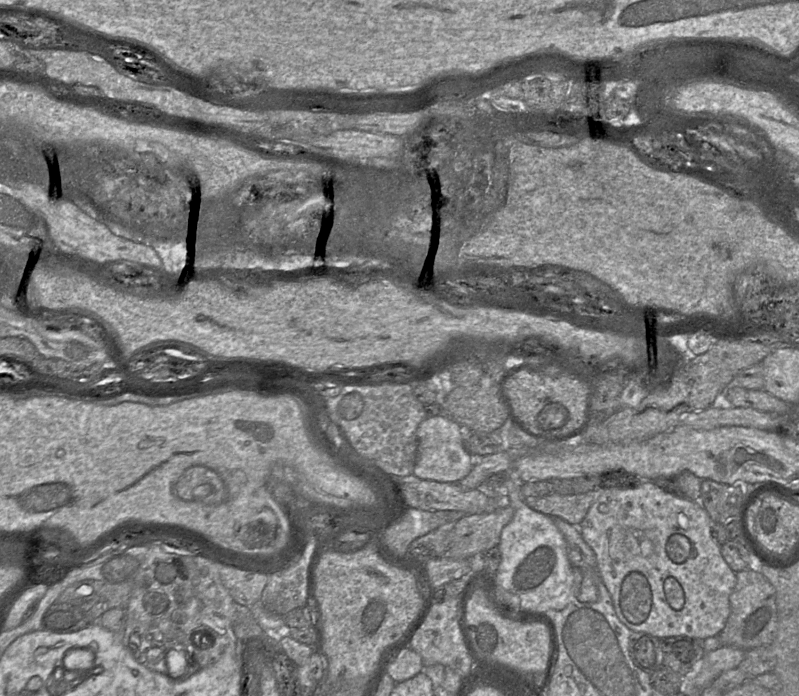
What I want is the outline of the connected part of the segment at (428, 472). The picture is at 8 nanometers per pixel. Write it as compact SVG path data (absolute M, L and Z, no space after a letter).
M437 415L423 420L417 428L417 460L413 474L425 480L459 482L466 477L474 457L465 448L466 429L447 415Z

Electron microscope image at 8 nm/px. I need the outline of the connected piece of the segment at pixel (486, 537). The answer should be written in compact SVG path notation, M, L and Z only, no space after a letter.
M511 506L490 513L468 514L453 524L453 542L442 557L468 559L474 554L498 546L504 526L513 518Z

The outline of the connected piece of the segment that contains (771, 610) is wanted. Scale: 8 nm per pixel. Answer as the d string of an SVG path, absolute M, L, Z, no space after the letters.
M746 568L736 572L737 583L730 595L730 615L718 635L721 645L749 650L770 645L778 628L775 588L761 572Z

